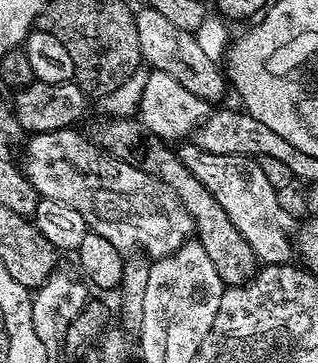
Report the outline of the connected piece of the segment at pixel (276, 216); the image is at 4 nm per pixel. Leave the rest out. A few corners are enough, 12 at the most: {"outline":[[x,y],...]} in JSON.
{"outline":[[193,142],[177,159],[262,265],[290,263],[295,220],[252,156]]}

